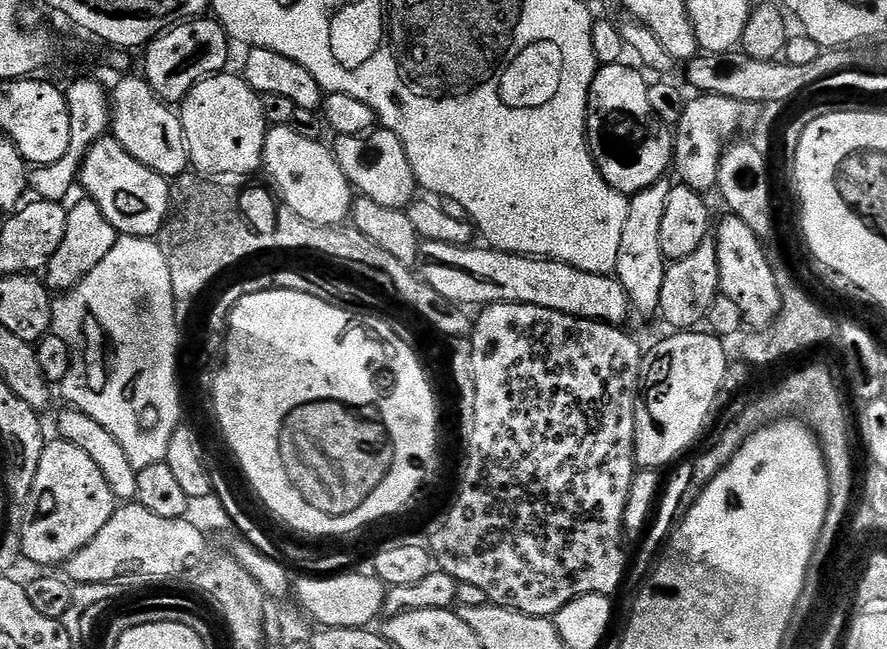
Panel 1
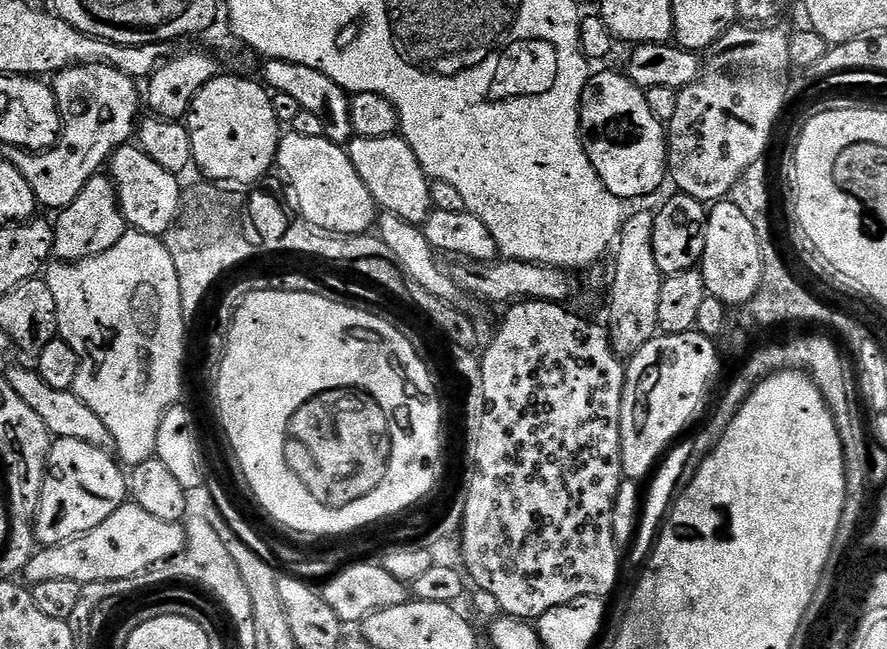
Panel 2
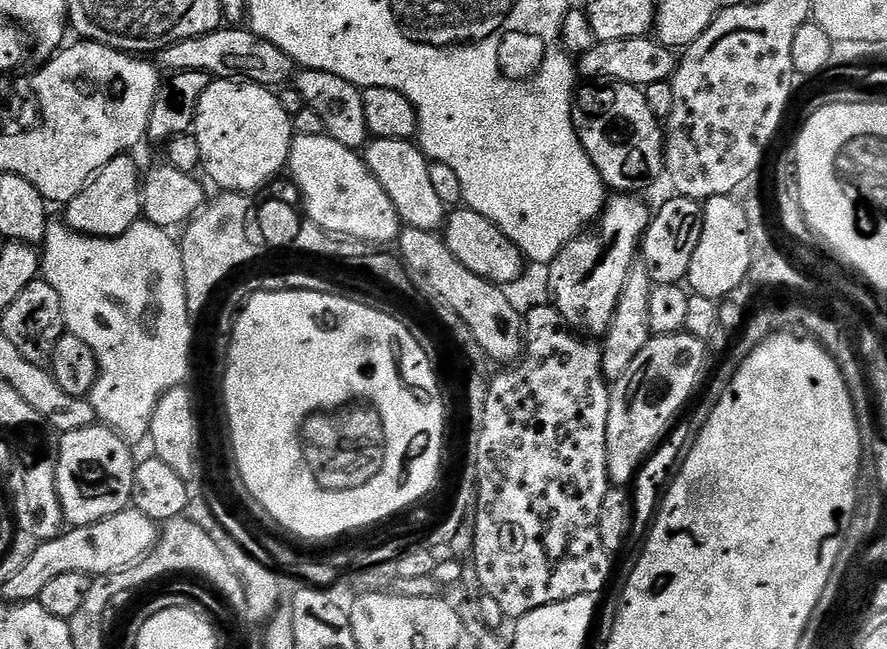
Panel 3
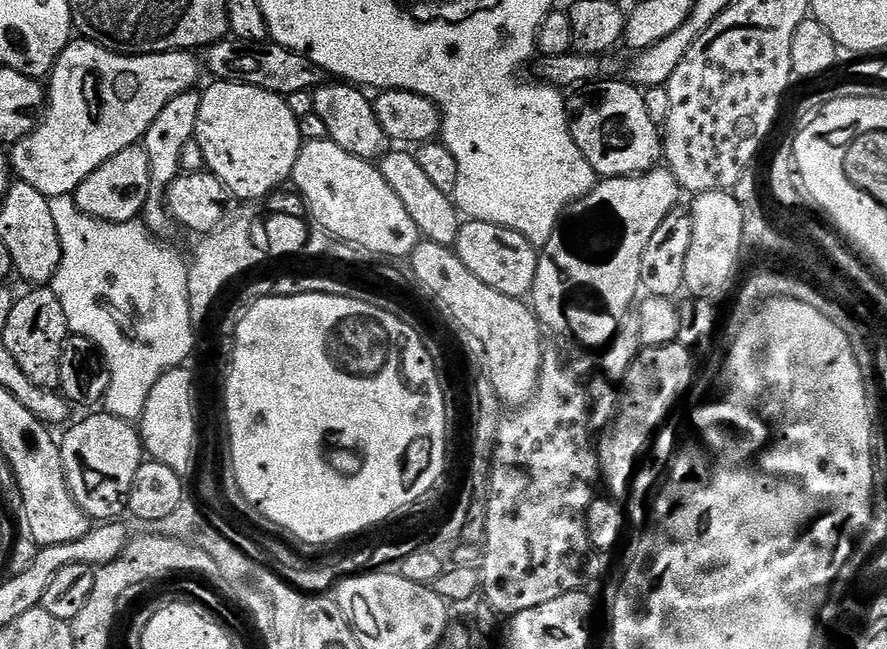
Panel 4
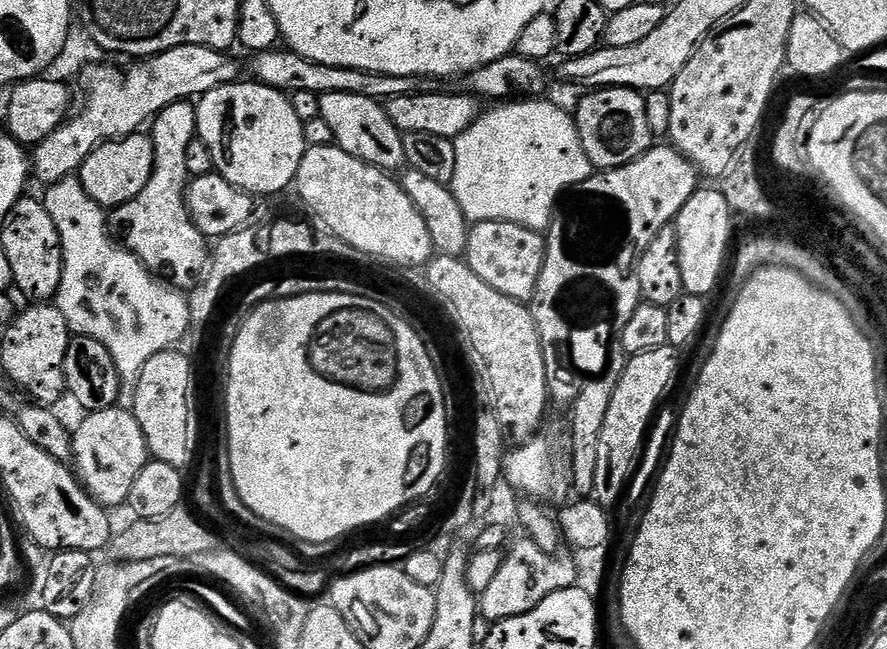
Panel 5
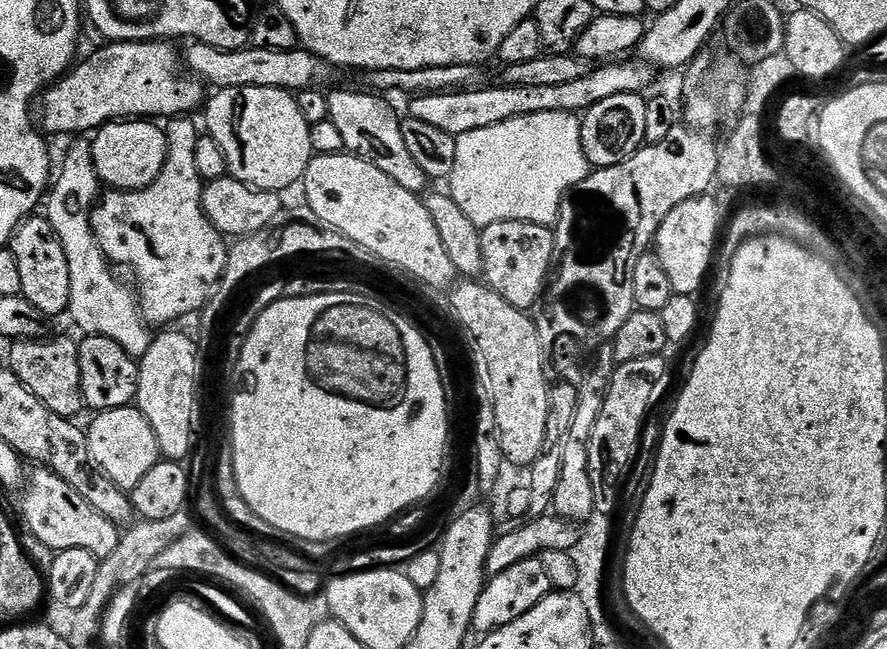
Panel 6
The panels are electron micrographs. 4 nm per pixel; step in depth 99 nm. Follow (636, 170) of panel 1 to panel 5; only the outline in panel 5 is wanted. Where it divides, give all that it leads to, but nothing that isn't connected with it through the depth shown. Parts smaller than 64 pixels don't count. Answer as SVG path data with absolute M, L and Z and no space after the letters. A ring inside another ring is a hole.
M597 88L584 95L588 96L582 97L580 105L574 108L574 119L582 150L586 150L593 169L621 168L645 156L653 147L650 122L646 122L646 102L635 88Z

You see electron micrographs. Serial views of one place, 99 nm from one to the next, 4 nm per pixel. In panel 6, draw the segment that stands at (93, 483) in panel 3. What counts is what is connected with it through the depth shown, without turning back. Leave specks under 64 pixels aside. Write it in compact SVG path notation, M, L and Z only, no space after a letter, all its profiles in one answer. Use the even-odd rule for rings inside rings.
M135 406L98 412L91 418L92 425L87 425L86 431L94 462L104 471L106 478L114 482L114 486L130 494L134 486L142 482L143 476L162 459L158 438L154 438L150 422L146 422L140 409Z

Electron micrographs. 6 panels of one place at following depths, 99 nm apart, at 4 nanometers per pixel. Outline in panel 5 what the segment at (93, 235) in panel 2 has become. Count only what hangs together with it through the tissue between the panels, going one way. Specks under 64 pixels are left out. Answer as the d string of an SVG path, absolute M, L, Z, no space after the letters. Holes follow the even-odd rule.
M151 135L124 136L120 140L108 140L93 150L80 167L78 179L86 192L94 198L94 202L98 202L98 206L106 210L115 210L138 198L138 194L146 190L146 182L150 182L155 165L156 147Z

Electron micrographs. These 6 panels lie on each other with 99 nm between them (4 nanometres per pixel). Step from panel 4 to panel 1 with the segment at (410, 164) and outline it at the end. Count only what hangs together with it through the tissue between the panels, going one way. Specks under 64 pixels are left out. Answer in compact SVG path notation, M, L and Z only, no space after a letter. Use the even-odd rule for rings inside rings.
M381 127L367 136L336 136L334 151L338 166L342 166L342 174L352 183L359 195L378 202L378 206L407 209L418 196L416 175L410 166L410 158L406 158L406 150L389 128Z

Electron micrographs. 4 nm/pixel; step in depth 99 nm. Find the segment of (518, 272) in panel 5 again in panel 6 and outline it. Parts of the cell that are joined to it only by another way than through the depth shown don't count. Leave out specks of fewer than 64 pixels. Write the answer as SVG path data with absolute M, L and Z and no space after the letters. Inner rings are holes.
M507 220L506 222L494 222L494 226L481 228L482 260L484 266L483 283L493 288L510 306L532 310L536 303L541 303L546 289L550 284L550 273L554 268L556 254L556 234L549 225L535 224L534 222L522 222L521 220Z

